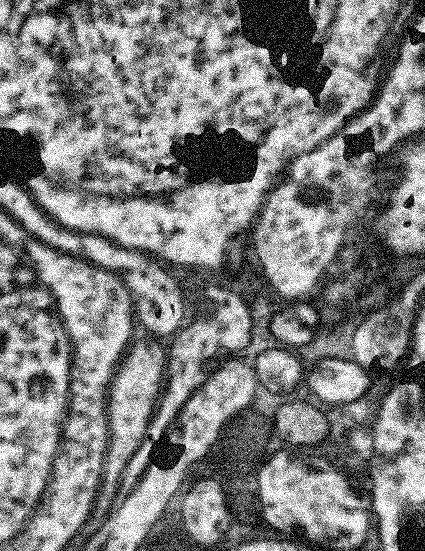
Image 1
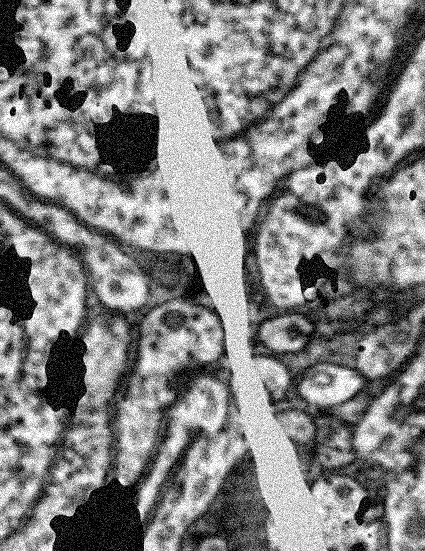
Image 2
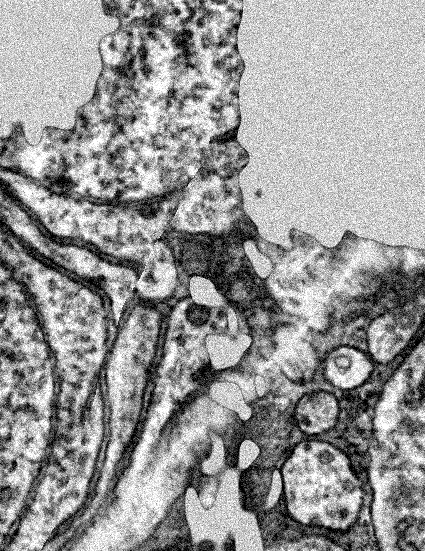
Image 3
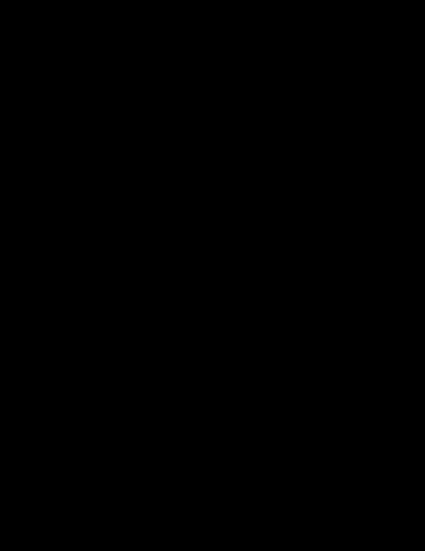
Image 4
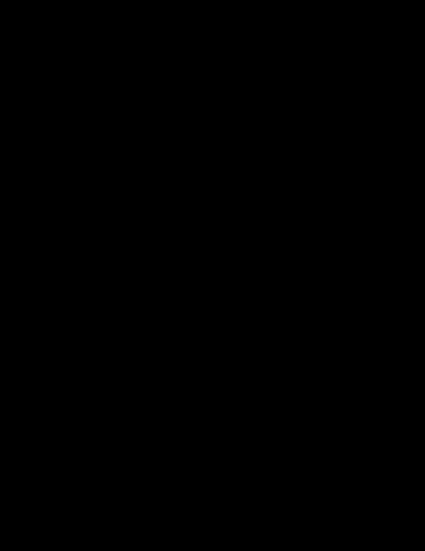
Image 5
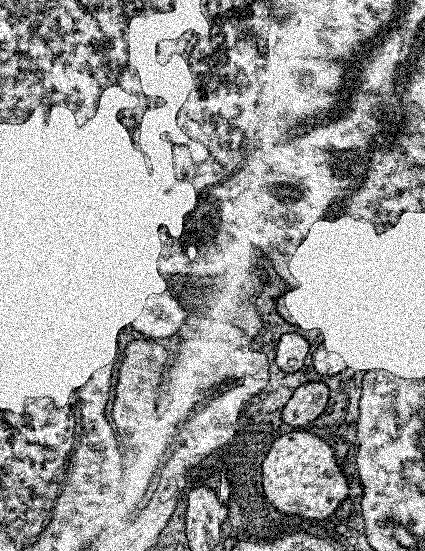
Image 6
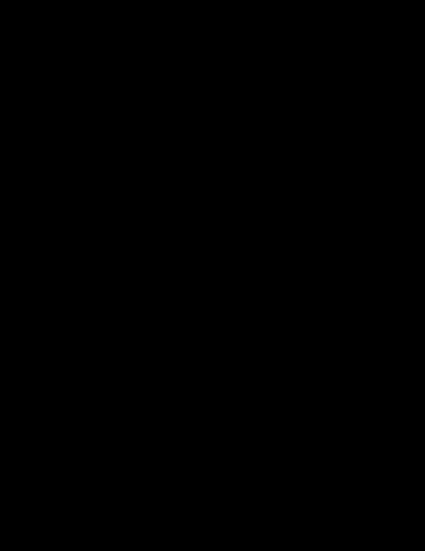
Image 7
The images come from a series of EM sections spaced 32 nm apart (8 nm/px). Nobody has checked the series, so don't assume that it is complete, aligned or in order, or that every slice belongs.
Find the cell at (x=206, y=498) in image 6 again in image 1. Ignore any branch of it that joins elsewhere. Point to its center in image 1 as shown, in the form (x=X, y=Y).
(x=204, y=514)

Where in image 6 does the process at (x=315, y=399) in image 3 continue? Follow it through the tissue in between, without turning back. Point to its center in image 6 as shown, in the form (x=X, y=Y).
(x=306, y=405)

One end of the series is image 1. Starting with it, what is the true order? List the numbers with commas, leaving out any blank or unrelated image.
1, 2, 3, 6

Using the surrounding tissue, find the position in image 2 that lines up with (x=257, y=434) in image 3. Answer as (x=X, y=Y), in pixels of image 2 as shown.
(x=244, y=488)

